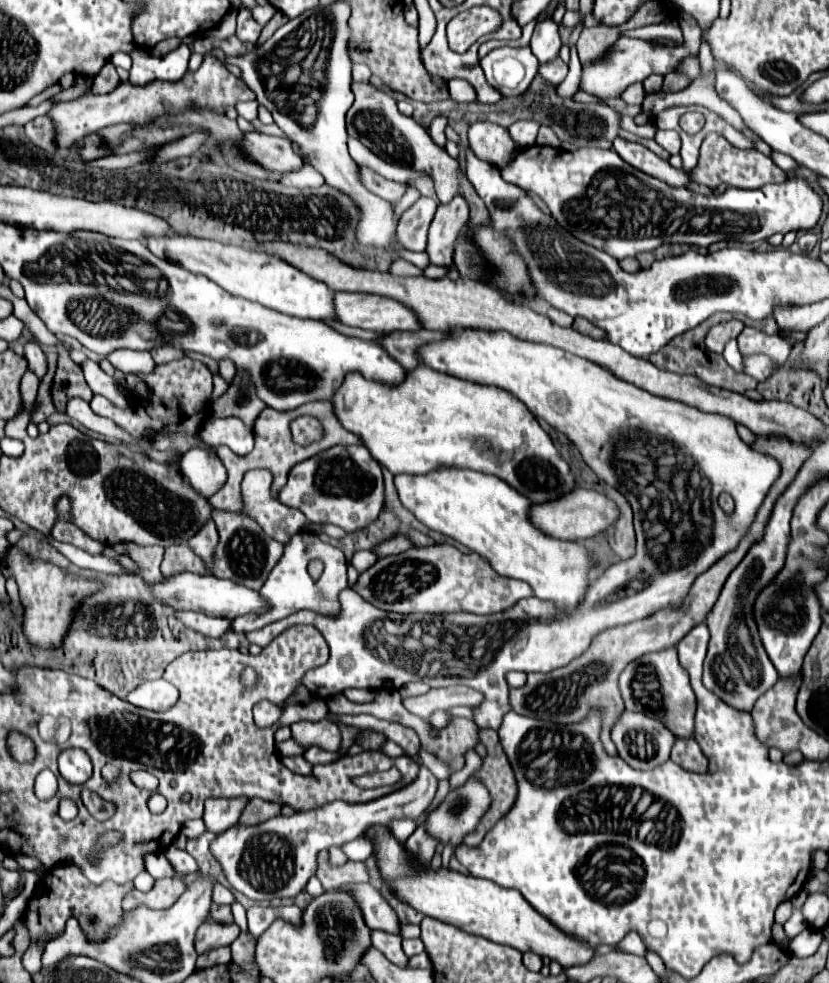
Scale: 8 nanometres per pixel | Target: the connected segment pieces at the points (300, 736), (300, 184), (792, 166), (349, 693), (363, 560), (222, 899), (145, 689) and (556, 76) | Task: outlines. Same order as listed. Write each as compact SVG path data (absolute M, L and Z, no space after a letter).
M319 720L319 722L295 722L291 724L293 738L297 742L303 742L305 746L319 746L323 750L335 752L341 748L341 730L331 720Z
M305 164L305 166L303 166L301 170L297 170L297 172L283 174L281 184L303 189L305 186L317 186L317 184L315 184L315 180L317 180L317 178L321 178L321 176L319 176L319 172L317 172L317 170L313 170L311 166L307 166L307 164Z
M773 152L771 154L771 158L773 158L773 162L779 166L779 168L783 168L787 174L791 174L791 172L795 172L797 168L799 168L799 164L797 162L793 162L789 156L785 156L785 154L779 154L779 152Z
M345 690L343 692L345 698L349 698L351 702L371 702L373 700L373 692L369 690Z
M359 550L359 552L355 552L351 564L353 564L359 572L363 572L363 570L367 570L375 560L377 560L377 554L375 554L375 552L371 552L371 550Z
M215 884L215 890L213 890L213 902L219 904L219 906L223 906L223 904L231 906L231 904L235 902L235 896L233 896L233 892L231 892L229 888L225 888L223 884Z
M155 680L155 682L145 682L137 686L133 692L129 692L127 702L133 706L153 710L153 712L163 712L176 704L179 697L178 690L165 680Z
M561 60L561 62L553 62L553 64L547 64L547 66L539 66L539 76L543 78L543 82L547 86L559 86L565 76L567 76L567 64Z

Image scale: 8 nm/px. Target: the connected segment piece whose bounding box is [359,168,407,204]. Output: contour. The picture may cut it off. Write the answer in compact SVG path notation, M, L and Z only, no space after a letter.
M359 168L361 170L361 178L363 178L363 184L373 192L377 194L379 198L391 202L391 204L397 204L403 194L407 192L407 184L399 184L399 182L393 182L393 180L387 180L379 174L375 174L373 170L367 170L367 168Z

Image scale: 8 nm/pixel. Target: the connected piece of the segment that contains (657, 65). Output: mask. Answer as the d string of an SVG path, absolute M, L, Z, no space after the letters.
M688 14L679 16L679 24L684 33L684 42L675 50L663 50L663 46L651 46L647 40L635 40L635 38L619 38L601 58L583 64L583 74L579 82L579 90L589 92L601 100L617 98L629 84L643 82L651 74L669 74L675 72L675 68L689 56L699 56L702 31L697 21Z

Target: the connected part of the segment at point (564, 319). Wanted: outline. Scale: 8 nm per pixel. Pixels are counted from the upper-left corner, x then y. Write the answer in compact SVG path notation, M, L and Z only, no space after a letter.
M549 308L545 314L547 314L555 324L559 324L559 326L571 326L571 322L573 322L573 318L571 318L569 314L563 314L563 312L555 310L555 308Z

